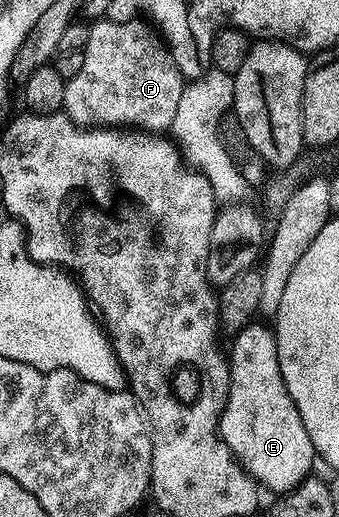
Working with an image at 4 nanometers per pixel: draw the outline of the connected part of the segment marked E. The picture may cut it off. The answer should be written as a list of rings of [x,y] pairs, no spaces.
[[[253,323],[235,334],[231,341],[232,353],[227,354],[230,387],[224,413],[220,416],[220,437],[257,486],[265,490],[273,489],[279,495],[287,495],[309,477],[313,472],[312,464],[317,464],[318,458],[314,443],[310,443],[310,435],[306,435],[302,415],[298,415],[298,407],[294,407],[294,399],[290,399],[290,391],[286,391],[286,383],[282,379],[278,363],[276,334],[269,326],[267,329],[264,325]]]

